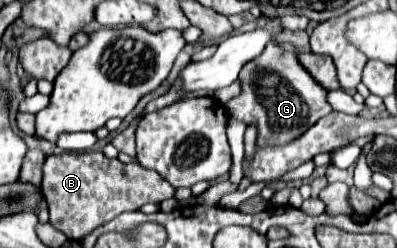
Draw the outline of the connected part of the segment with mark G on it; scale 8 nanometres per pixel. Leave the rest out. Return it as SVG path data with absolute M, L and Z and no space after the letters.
M276 42L268 44L258 58L242 68L240 82L242 94L238 98L232 98L226 104L226 110L230 118L242 120L246 124L258 124L260 146L286 144L306 132L316 120L332 112L332 106L326 100L328 90L320 88L320 84L316 84L316 80L308 76L308 70L302 68L294 52Z

